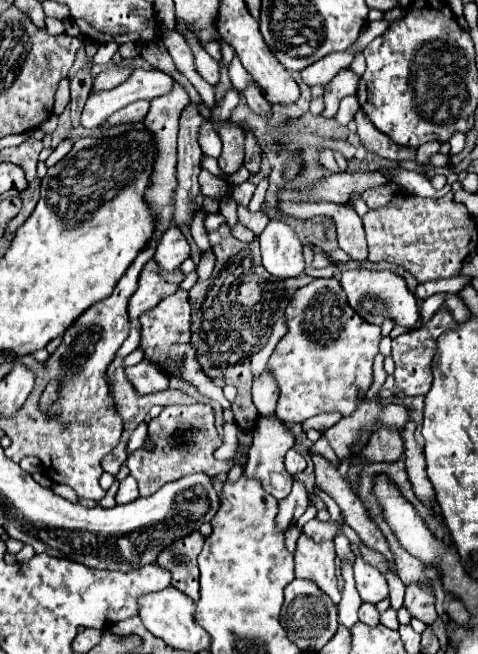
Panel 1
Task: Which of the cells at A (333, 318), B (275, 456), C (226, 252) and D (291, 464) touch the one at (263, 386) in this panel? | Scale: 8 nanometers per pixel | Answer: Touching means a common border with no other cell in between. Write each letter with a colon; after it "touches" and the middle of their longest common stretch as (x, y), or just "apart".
A: touches (278, 387)
B: touches (266, 414)
C: touches (251, 398)
D: apart

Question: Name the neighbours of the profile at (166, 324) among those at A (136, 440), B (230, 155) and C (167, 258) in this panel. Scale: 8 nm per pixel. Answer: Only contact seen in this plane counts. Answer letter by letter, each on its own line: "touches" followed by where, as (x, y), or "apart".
A: apart
B: apart
C: apart

